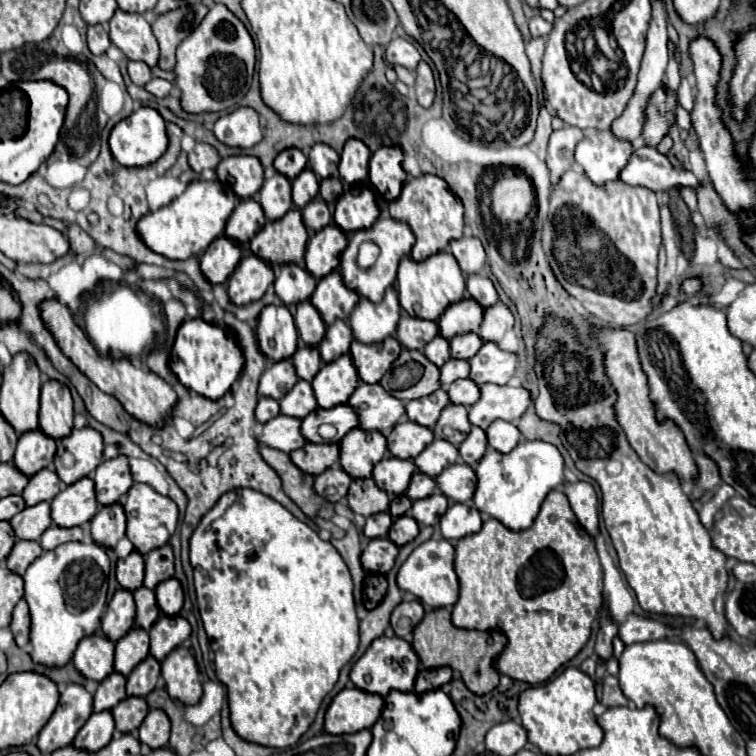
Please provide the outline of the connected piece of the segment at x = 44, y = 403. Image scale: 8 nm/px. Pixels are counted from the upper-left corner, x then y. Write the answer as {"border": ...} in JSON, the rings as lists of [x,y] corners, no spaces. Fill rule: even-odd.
{"border":[[[58,380],[42,384],[40,428],[52,438],[64,438],[74,427],[74,407],[70,388]]]}

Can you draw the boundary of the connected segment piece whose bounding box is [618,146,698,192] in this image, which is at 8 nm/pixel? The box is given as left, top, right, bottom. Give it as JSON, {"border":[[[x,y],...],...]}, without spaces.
{"border":[[[638,146],[628,160],[628,166],[620,170],[620,178],[630,186],[644,186],[654,192],[668,192],[676,186],[698,186],[698,178],[684,168],[674,168],[670,160],[658,154],[652,146]]]}

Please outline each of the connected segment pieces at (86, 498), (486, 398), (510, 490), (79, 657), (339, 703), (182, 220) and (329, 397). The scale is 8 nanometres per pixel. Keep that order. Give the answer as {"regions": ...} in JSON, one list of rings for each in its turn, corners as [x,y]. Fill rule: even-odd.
{"regions":[[[[84,476],[80,482],[74,482],[72,486],[66,486],[52,502],[52,520],[62,528],[80,526],[98,510],[96,494],[94,494],[94,482]]],[[[482,384],[482,396],[468,408],[470,424],[486,430],[494,420],[516,422],[532,402],[530,390],[522,386],[498,386]]],[[[542,440],[522,442],[508,454],[488,448],[476,466],[476,476],[476,508],[482,514],[500,520],[510,530],[526,530],[532,526],[546,494],[564,482],[564,458],[554,444]]],[[[100,632],[98,636],[82,638],[72,656],[72,662],[82,676],[100,682],[114,672],[114,642]]],[[[344,688],[336,694],[326,710],[326,732],[352,734],[364,728],[372,728],[380,718],[384,698],[360,688]]],[[[192,180],[182,192],[182,196],[172,200],[168,206],[162,206],[160,210],[142,216],[138,222],[138,234],[150,250],[170,260],[186,260],[190,256],[200,256],[214,238],[224,234],[226,222],[236,202],[236,194],[232,194],[232,188],[224,186],[224,182]]],[[[350,354],[336,358],[336,362],[324,364],[312,380],[318,406],[332,408],[338,404],[346,404],[350,394],[356,390],[358,382],[360,378],[356,374],[356,368],[352,366]]]]}

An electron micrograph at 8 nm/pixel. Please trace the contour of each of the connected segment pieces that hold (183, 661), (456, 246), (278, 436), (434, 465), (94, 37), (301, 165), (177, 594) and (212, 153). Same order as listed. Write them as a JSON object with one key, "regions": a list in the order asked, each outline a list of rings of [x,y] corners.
{"regions":[[[[178,646],[164,658],[162,676],[166,680],[166,690],[172,698],[178,698],[186,706],[196,704],[202,696],[202,686],[198,680],[198,666],[188,648]]],[[[464,236],[456,242],[450,242],[448,250],[454,254],[464,274],[476,274],[486,264],[486,252],[482,248],[482,242],[474,236]]],[[[278,414],[276,418],[264,424],[264,430],[258,436],[258,442],[282,452],[292,452],[302,448],[306,440],[300,432],[300,418]]],[[[436,438],[432,444],[428,444],[420,456],[414,460],[416,468],[432,478],[436,478],[446,466],[454,464],[460,458],[458,448],[454,444],[450,444],[444,438]]],[[[94,24],[88,26],[88,48],[92,54],[104,54],[110,46],[110,38],[108,38],[108,30],[104,24]]],[[[284,150],[278,154],[278,158],[274,160],[274,168],[288,176],[290,180],[296,178],[304,168],[308,166],[308,158],[304,156],[302,150]]],[[[168,578],[168,582],[160,582],[160,586],[156,586],[154,592],[158,606],[164,614],[176,616],[180,612],[184,602],[184,592],[182,592],[182,584],[176,578]]],[[[198,142],[194,150],[188,154],[188,164],[194,172],[202,172],[204,168],[216,168],[220,162],[220,154],[214,146]]]]}

